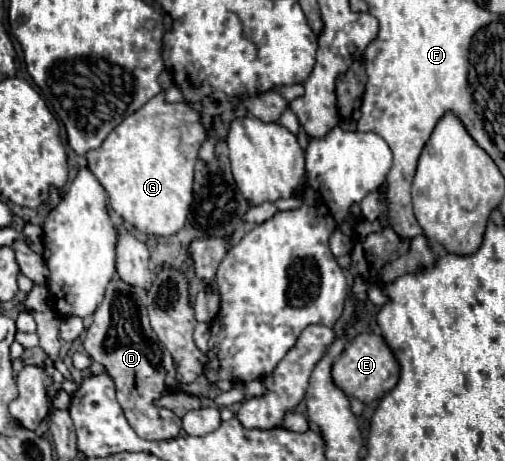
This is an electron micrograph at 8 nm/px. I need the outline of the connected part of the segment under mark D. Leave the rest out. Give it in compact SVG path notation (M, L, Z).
M118 278L108 284L104 300L94 312L92 324L86 332L84 348L90 358L100 362L116 382L116 398L124 410L126 420L140 438L170 440L180 434L182 420L174 412L166 408L156 408L154 404L156 398L166 394L166 374L174 368L174 360L150 328L140 290L130 288Z

